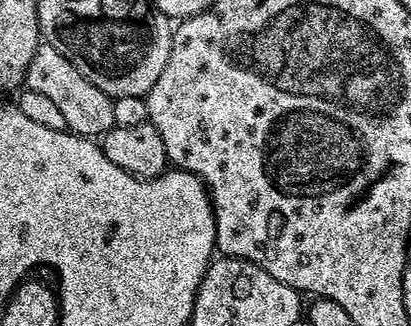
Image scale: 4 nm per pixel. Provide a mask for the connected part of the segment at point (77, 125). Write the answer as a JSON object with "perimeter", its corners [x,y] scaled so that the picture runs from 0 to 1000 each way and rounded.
{"perimeter":[[[109,132],[95,135],[92,153],[78,169],[78,187],[68,193],[68,212],[58,239],[61,270],[90,279],[95,291],[109,291],[127,304],[127,319],[156,353],[156,377],[168,405],[192,411],[221,426],[236,423],[265,396],[277,393],[275,307],[243,267],[214,255],[136,144]]]}

